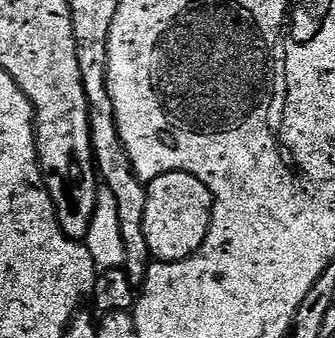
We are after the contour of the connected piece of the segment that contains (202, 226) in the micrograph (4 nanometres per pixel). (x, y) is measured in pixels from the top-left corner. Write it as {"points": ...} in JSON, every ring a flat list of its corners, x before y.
{"points":[[161,172,147,181,144,233,157,261,184,260,202,246,212,221,212,195,189,172]]}

